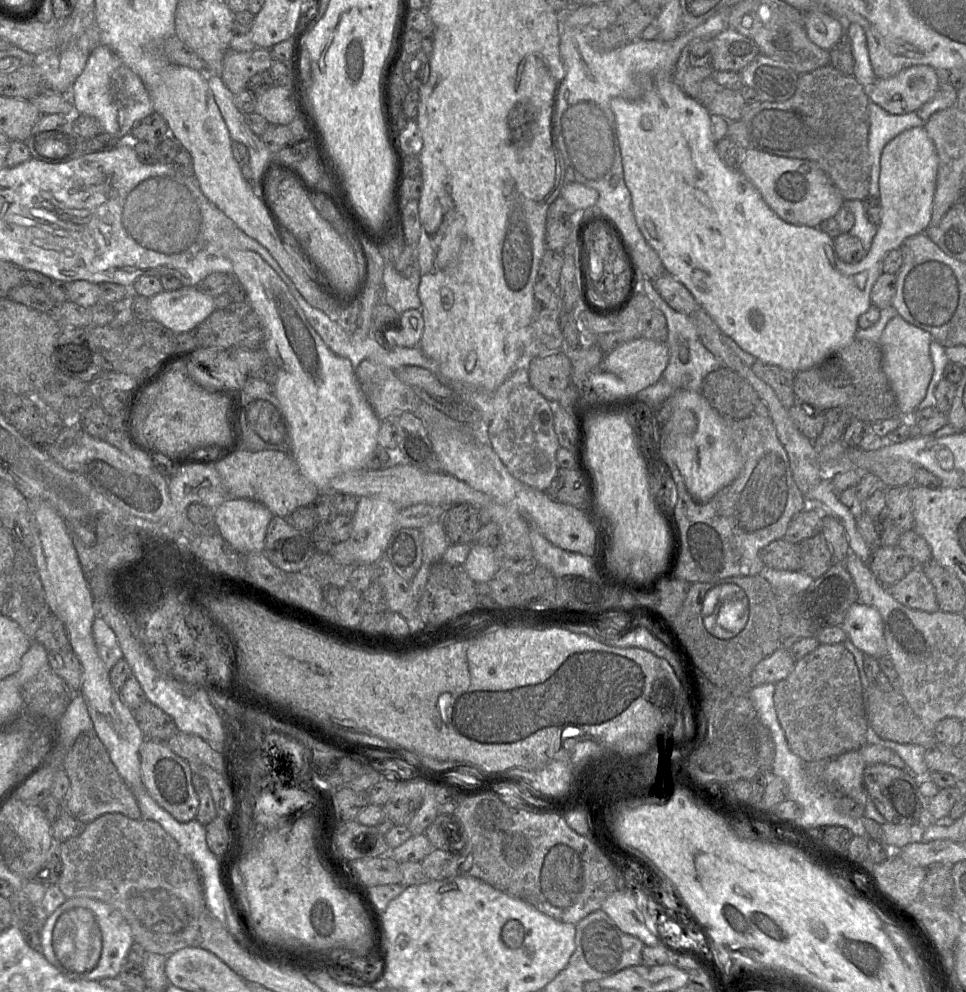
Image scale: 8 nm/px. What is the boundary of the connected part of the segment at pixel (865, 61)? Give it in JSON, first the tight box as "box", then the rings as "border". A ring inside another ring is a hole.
{"box":[846,23,940,115],"border":[[[850,23],[846,33],[851,40],[854,56],[854,78],[863,86],[869,100],[890,114],[903,115],[915,112],[929,100],[931,100],[939,89],[940,80],[938,72],[927,65],[914,65],[902,69],[890,78],[877,77],[872,69],[866,33],[857,23]]]}

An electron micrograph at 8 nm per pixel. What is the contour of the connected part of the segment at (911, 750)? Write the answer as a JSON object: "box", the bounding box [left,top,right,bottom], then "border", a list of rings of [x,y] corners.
{"box":[866,726,929,778],"border":[[[869,726],[866,732],[866,744],[878,745],[897,753],[910,770],[912,770],[914,777],[924,778],[928,776],[929,770],[924,759],[927,749],[923,746],[882,739]]]}

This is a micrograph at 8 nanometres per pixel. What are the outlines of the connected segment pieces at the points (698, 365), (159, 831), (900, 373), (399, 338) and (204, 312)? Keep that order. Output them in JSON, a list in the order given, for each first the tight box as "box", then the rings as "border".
[{"box":[639,276,721,392],"border":[[[642,276],[639,292],[645,293],[657,308],[663,312],[667,320],[668,338],[666,344],[669,349],[669,362],[662,374],[662,380],[668,382],[676,389],[701,392],[703,379],[709,373],[721,367],[720,361],[701,342],[691,317],[673,309],[655,289],[653,281]]]},{"box":[56,813,206,957],"border":[[[107,813],[87,823],[84,831],[79,836],[61,842],[59,848],[62,871],[56,885],[58,885],[66,898],[87,897],[107,903],[117,909],[130,925],[134,942],[139,944],[146,952],[168,957],[183,948],[200,946],[199,917],[206,907],[202,879],[191,859],[181,852],[176,840],[160,824],[152,820],[130,819],[120,813]]]},{"box":[879,315,933,416],"border":[[[900,315],[892,318],[885,327],[879,345],[882,350],[882,368],[896,396],[900,414],[912,416],[926,396],[933,375],[933,363],[930,357],[930,333],[906,322]]]},{"box":[385,309,424,347],"border":[[[409,309],[400,314],[395,328],[385,335],[385,340],[393,346],[416,347],[424,330],[424,319],[420,309]]]},{"box":[150,286,214,332],"border":[[[182,286],[173,291],[163,290],[150,298],[153,320],[176,332],[193,332],[213,311],[214,297],[201,292],[197,286]]]}]

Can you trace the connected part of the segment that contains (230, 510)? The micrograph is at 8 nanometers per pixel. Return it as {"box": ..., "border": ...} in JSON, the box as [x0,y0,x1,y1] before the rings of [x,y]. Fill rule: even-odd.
{"box":[214,498,273,555],"border":[[[229,498],[214,510],[218,533],[242,555],[262,552],[273,517],[263,504],[244,498]]]}

